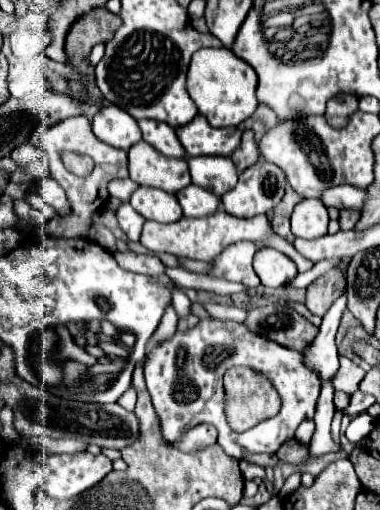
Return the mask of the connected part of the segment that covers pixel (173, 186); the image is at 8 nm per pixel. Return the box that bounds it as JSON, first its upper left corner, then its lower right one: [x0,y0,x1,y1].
[129,141,191,193]

